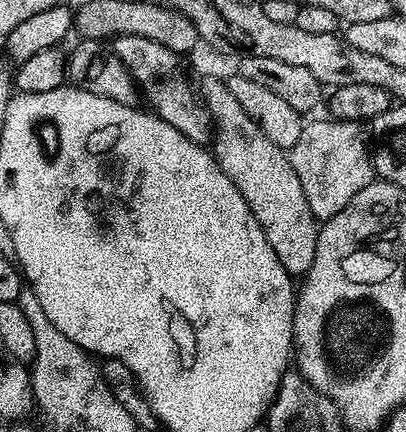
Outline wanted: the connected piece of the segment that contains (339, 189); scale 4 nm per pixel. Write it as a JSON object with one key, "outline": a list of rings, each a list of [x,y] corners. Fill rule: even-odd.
{"outline":[[[324,118],[313,120],[304,125],[299,134],[299,142],[289,152],[289,160],[293,163],[295,174],[299,174],[299,182],[303,186],[303,194],[311,206],[318,221],[330,220],[359,190],[374,183],[375,173],[371,159],[370,145],[365,145],[361,137],[360,123],[352,120]]]}

